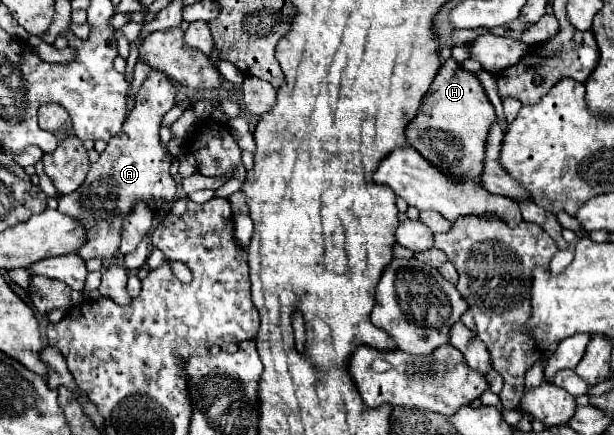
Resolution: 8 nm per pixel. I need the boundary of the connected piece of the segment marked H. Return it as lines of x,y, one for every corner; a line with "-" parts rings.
449,58
439,68
431,90
423,98
419,114
407,126
405,136
407,142
441,172
453,178
471,178
481,182
485,140
493,122
495,110
477,74
463,70
455,58

